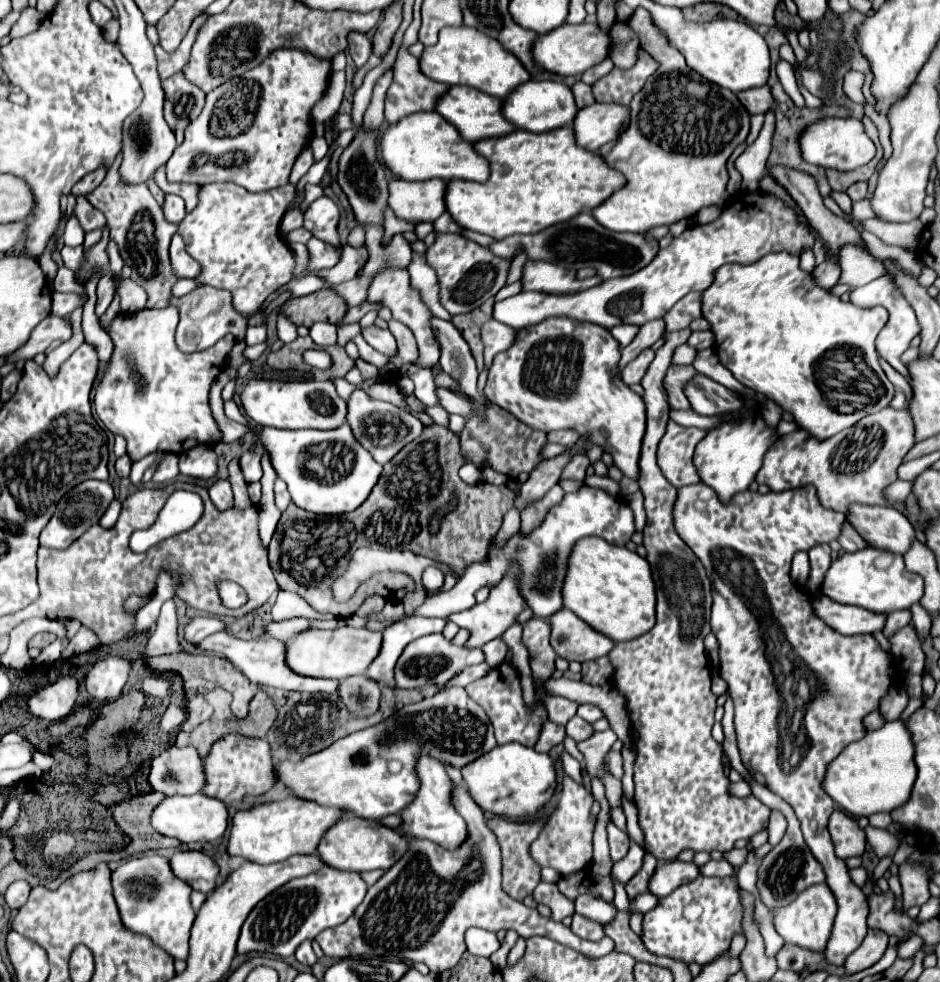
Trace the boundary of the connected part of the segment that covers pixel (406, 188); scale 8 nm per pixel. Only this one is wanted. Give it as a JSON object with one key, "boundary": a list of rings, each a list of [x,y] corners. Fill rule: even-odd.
{"boundary":[[[437,178],[425,182],[391,180],[389,208],[399,218],[413,224],[435,222],[445,214],[445,182]]]}

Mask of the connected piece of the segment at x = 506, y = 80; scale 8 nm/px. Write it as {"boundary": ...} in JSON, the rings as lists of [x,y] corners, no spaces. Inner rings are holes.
{"boundary":[[[469,26],[443,28],[439,32],[439,42],[435,46],[425,48],[423,52],[421,72],[435,82],[443,82],[449,86],[463,84],[479,88],[497,98],[509,96],[517,86],[531,80],[529,72],[523,68],[517,56],[513,56],[507,48],[503,48],[499,40],[493,40],[491,36],[485,36],[483,32]]]}

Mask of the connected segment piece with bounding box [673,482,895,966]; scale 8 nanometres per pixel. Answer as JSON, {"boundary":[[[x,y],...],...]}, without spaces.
{"boundary":[[[699,482],[679,488],[673,516],[679,536],[703,562],[713,582],[711,626],[719,640],[721,678],[729,684],[729,696],[735,704],[735,730],[741,760],[759,784],[765,784],[793,806],[805,842],[823,866],[827,876],[825,884],[835,894],[839,906],[833,934],[825,948],[825,962],[827,966],[845,966],[847,956],[853,954],[867,936],[869,904],[863,890],[851,880],[847,864],[833,852],[827,822],[835,810],[835,802],[827,796],[825,788],[821,788],[821,780],[825,780],[825,768],[829,768],[831,760],[851,742],[863,738],[865,728],[861,720],[865,714],[879,708],[879,700],[895,682],[895,674],[891,658],[887,658],[873,634],[843,636],[833,632],[833,628],[813,616],[813,598],[791,580],[793,556],[835,540],[845,514],[821,506],[813,486],[769,494],[747,490],[725,506],[711,488]]]}

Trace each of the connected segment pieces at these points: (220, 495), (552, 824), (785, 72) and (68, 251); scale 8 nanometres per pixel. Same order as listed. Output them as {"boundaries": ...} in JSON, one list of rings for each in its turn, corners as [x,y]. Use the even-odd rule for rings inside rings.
{"boundaries":[[[[217,480],[211,488],[209,488],[209,496],[213,500],[213,504],[219,510],[227,510],[233,506],[233,490],[231,490],[231,482],[229,480]]],[[[565,776],[557,810],[553,812],[549,822],[543,826],[539,838],[531,844],[531,850],[529,850],[531,858],[541,868],[549,866],[557,870],[561,876],[577,874],[589,868],[591,856],[593,856],[593,832],[597,824],[597,816],[591,814],[591,806],[593,806],[591,792],[585,786],[573,782],[569,776]]],[[[779,60],[777,64],[777,76],[779,76],[779,82],[783,84],[783,90],[787,92],[787,96],[793,100],[793,104],[797,104],[797,108],[805,106],[805,100],[797,88],[797,82],[795,82],[795,70],[789,62],[785,60]]],[[[65,246],[65,248],[61,250],[61,258],[63,258],[65,266],[73,270],[73,274],[77,274],[77,264],[81,264],[81,252],[83,252],[83,246],[79,246],[79,248],[69,248],[69,246]]]]}

